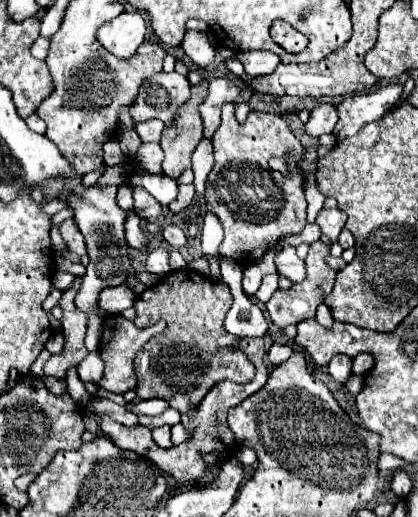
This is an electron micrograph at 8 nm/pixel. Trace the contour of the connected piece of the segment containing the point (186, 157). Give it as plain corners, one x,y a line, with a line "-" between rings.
208,80
192,86
190,100
178,108
172,126
162,132
160,146
166,154
164,172
170,178
178,178
186,168
190,168
190,156
202,140
202,118
198,112
198,104
204,100
206,90

